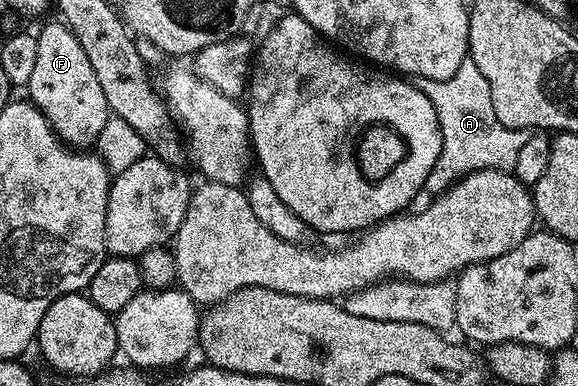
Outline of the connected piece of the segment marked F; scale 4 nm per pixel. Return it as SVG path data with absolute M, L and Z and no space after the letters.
M63 21L48 22L37 31L32 71L26 89L29 101L44 114L57 136L76 150L93 147L110 117L110 109L86 52Z

